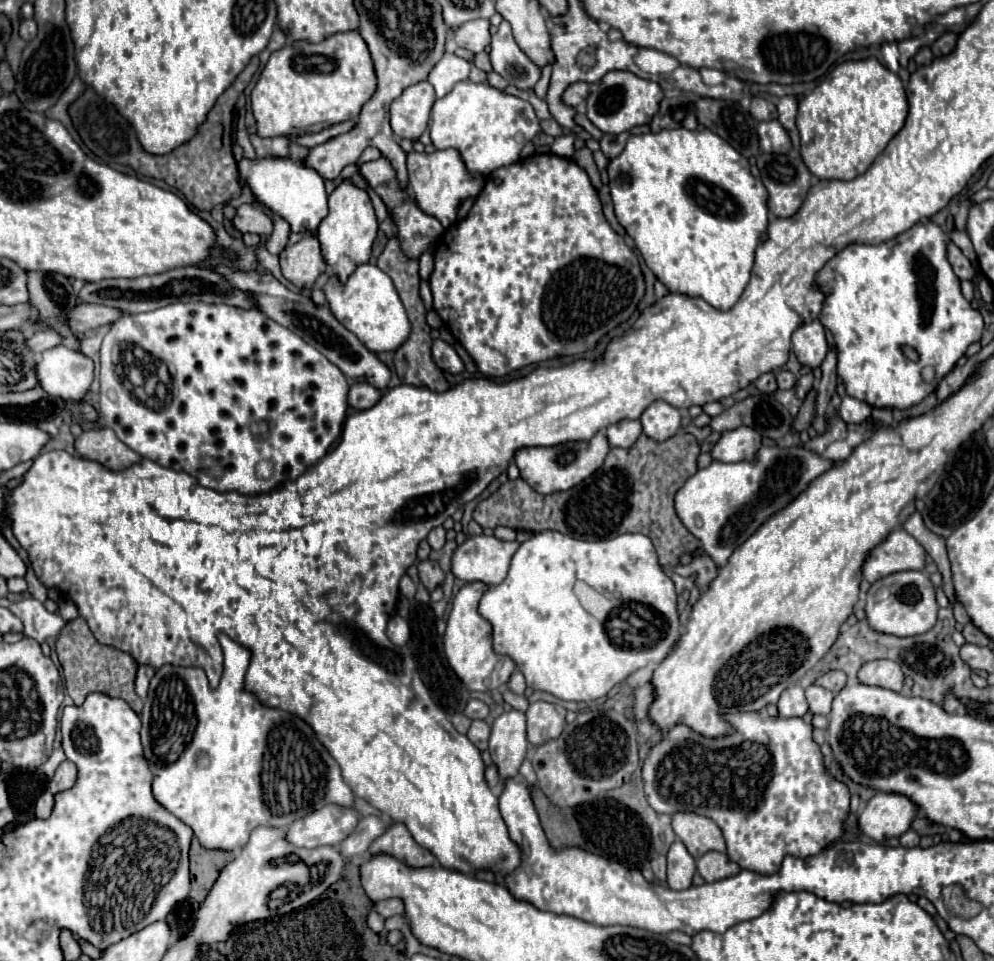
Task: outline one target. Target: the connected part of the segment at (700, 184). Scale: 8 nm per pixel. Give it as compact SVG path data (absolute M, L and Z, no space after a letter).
M663 129L659 133L647 133L647 135L631 135L623 153L615 159L611 159L609 167L609 187L611 187L611 197L615 203L615 215L619 219L619 223L623 225L623 229L631 235L631 239L635 241L635 247L639 249L639 253L643 255L647 267L655 273L655 277L671 291L671 293L681 293L687 297L703 297L709 305L713 305L715 309L727 311L735 305L735 301L741 297L749 275L751 275L751 267L753 267L753 257L755 257L755 249L759 243L763 243L767 239L767 225L769 225L769 209L767 209L767 189L765 185L755 179L751 175L751 167L749 161L735 151L725 139L721 139L717 133L709 131L709 129Z

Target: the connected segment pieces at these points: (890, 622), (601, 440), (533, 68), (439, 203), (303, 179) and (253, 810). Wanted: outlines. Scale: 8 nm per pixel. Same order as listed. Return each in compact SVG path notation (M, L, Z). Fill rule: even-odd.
M923 571L893 573L873 583L867 593L865 613L867 613L869 625L881 633L891 633L897 637L911 637L911 635L927 633L937 621L937 611L939 611L939 605L935 599L935 587L929 575Z
M599 431L589 441L567 441L553 447L523 447L515 451L515 463L525 479L537 493L557 493L579 485L593 471L597 471L609 453L609 441L603 431Z
M501 21L497 33L491 37L491 65L493 69L517 89L533 89L541 77L541 69L521 51L513 39L511 25Z
M443 149L443 151L433 151L431 155L427 153L417 153L409 151L407 153L407 171L409 171L409 185L411 191L415 191L415 199L419 207L437 217L443 227L449 227L457 219L457 209L461 201L467 197L477 197L483 189L483 181L475 179L469 169L465 167L465 161L461 159L461 153L457 149Z
M281 157L281 159L253 159L253 161L241 159L239 161L239 175L251 187L253 197L257 197L259 203L267 205L277 215L281 215L291 225L291 231L297 231L297 233L315 233L317 227L319 227L319 223L327 217L325 181L313 169L303 169L303 165L297 163L297 161L291 161L291 159L285 159L285 157Z
M219 635L219 643L223 647L223 655L225 655L225 669L223 669L223 677L217 689L209 687L207 675L203 669L199 667L175 667L175 665L163 665L161 669L155 671L155 677L151 679L149 685L149 699L145 701L143 713L141 713L141 741L143 741L143 751L145 751L145 759L149 763L149 769L153 773L153 795L155 799L169 811L173 813L177 819L181 819L187 827L193 829L195 837L199 839L203 849L221 849L221 851L235 851L235 849L243 849L245 843L249 841L249 835L255 827L259 825L275 825L275 827L287 827L293 821L297 821L299 817L305 817L307 813L313 813L317 809L321 809L323 805L329 803L337 803L337 805L353 805L353 793L349 789L349 785L343 781L341 777L341 769L339 763L327 753L327 749L315 739L313 729L299 717L281 711L281 709L269 709L265 705L261 705L257 701L257 697L253 693L245 693L243 689L243 677L247 673L249 667L249 651L245 647L241 647L239 643L231 641L227 635Z

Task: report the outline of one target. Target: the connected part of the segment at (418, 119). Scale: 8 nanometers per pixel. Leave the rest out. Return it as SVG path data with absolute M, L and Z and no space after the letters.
M421 81L409 89L403 91L401 97L397 97L391 103L391 129L393 133L403 139L417 141L419 135L425 131L431 107L435 103L435 91L431 83Z

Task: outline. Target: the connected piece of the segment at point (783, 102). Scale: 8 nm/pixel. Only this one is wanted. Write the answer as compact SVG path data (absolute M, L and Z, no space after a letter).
M785 95L779 99L777 103L777 111L779 111L779 121L781 125L787 129L793 149L799 149L799 133L795 127L795 117L797 117L797 97L793 95Z

